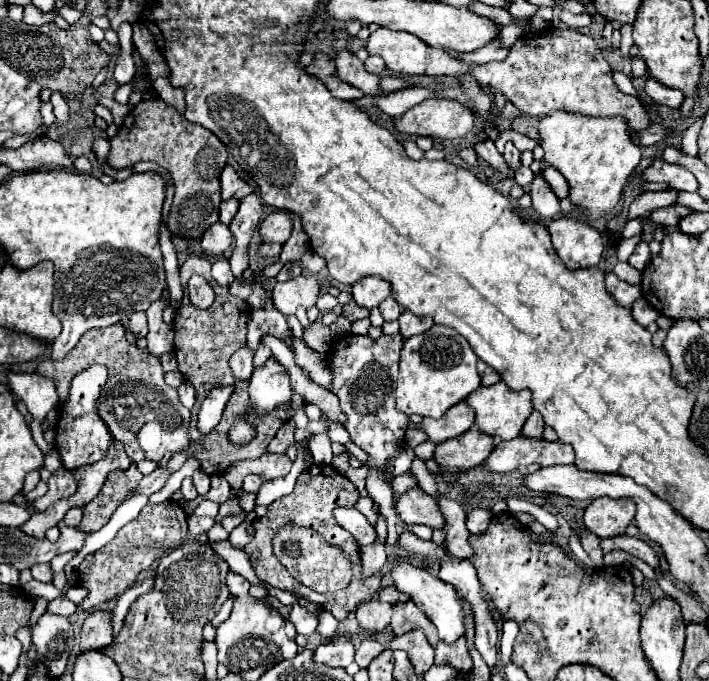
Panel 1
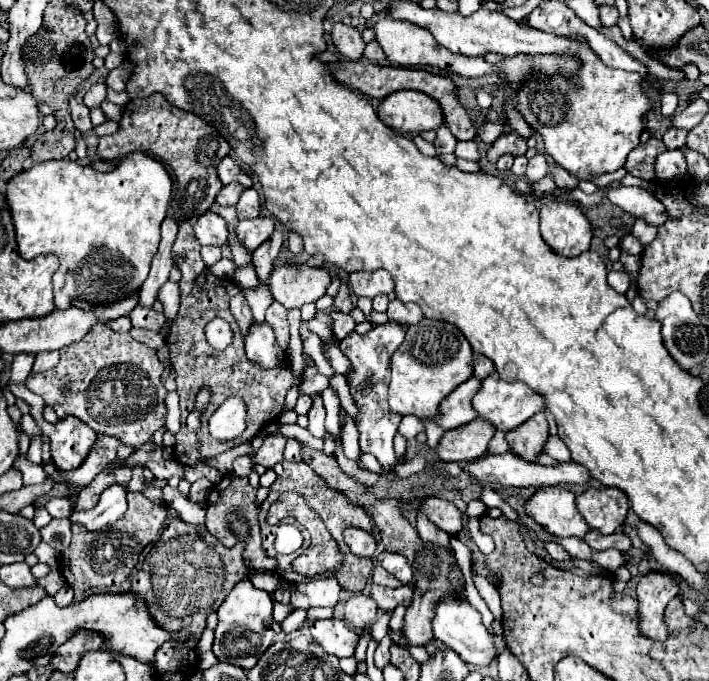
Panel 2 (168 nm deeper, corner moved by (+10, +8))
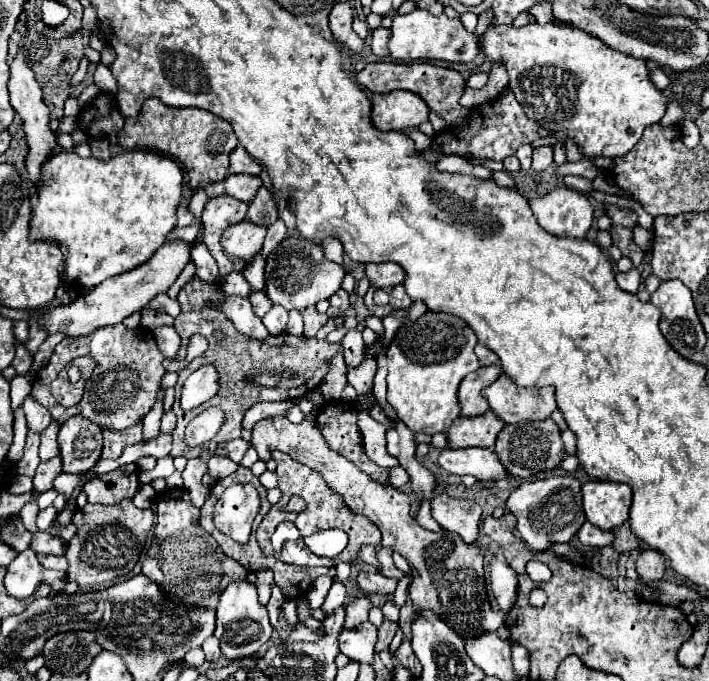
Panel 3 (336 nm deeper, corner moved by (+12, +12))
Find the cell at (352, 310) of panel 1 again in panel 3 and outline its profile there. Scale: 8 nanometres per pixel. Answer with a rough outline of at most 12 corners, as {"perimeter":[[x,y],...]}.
{"perimeter":[[338,290],[330,304],[338,310],[348,310],[348,292]]}

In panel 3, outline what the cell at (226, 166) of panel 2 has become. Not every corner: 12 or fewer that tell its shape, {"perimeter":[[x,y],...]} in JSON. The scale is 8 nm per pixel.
{"perimeter":[[238,146],[230,154],[230,174],[262,172],[260,164]]}

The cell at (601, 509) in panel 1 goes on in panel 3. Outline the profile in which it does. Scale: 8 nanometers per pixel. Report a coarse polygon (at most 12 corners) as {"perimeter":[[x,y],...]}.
{"perimeter":[[620,482],[582,486],[588,522],[612,530],[628,520],[632,490]]}

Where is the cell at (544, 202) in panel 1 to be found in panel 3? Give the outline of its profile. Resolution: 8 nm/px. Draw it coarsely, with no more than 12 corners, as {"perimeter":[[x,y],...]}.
{"perimeter":[[538,146],[532,154],[532,168],[546,170],[554,162],[552,146]]}

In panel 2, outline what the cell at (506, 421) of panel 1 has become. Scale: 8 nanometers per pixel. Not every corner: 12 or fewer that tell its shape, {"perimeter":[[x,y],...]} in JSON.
{"perimeter":[[494,372],[472,400],[496,430],[542,412],[542,398],[522,382]]}

